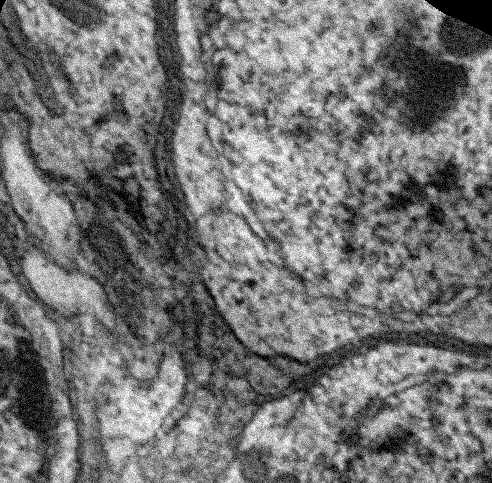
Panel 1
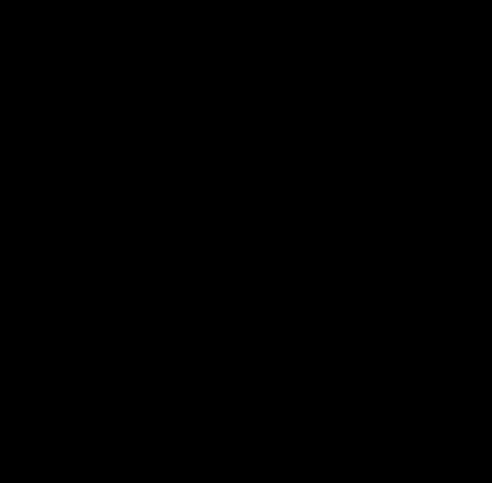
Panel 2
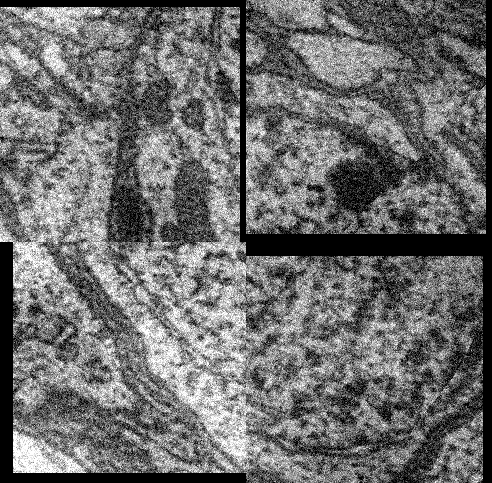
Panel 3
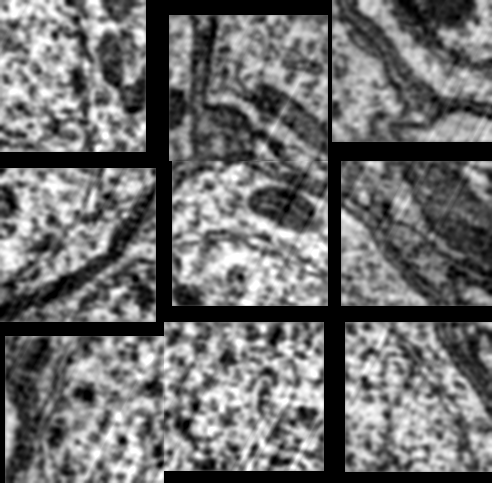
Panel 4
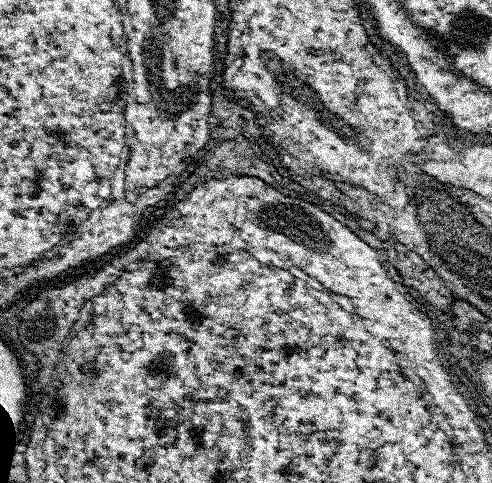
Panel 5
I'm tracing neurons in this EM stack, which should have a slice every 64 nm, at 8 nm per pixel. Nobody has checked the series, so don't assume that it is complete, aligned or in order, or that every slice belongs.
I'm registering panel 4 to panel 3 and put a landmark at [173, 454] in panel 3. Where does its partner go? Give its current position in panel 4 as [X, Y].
[405, 218]

